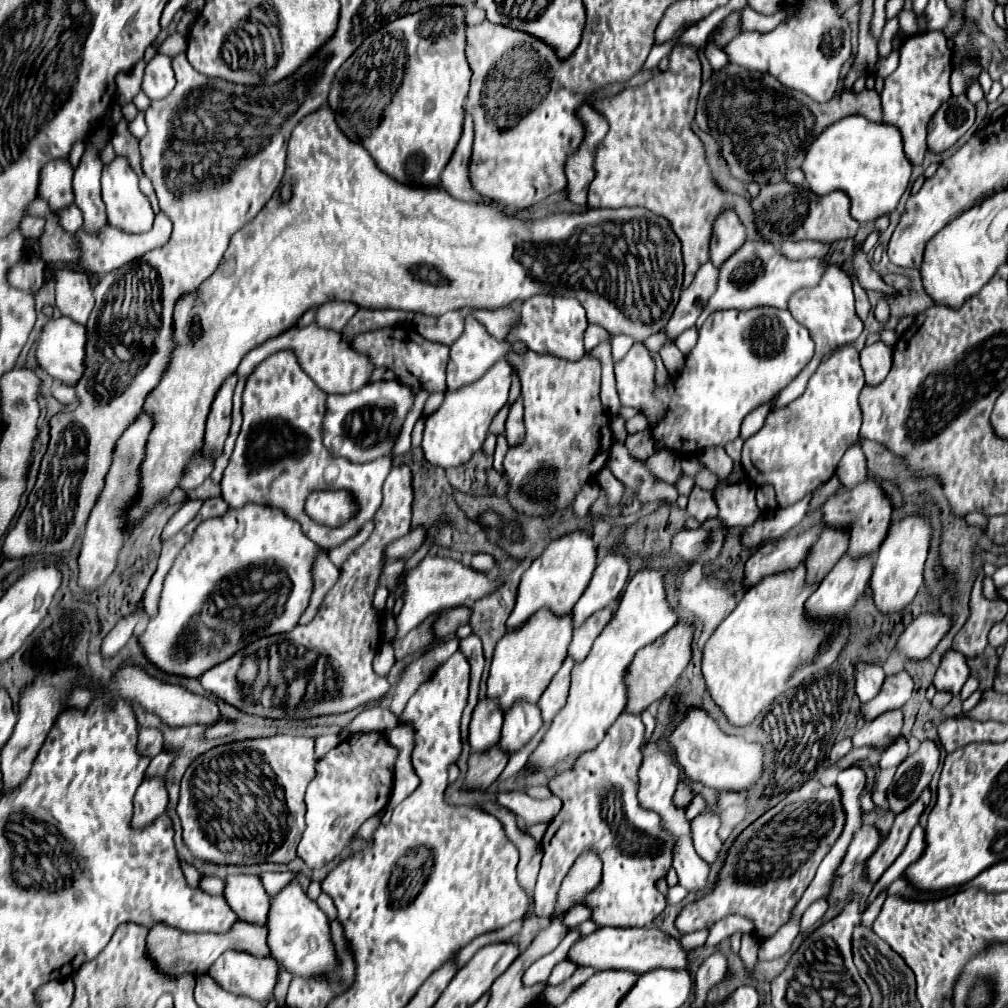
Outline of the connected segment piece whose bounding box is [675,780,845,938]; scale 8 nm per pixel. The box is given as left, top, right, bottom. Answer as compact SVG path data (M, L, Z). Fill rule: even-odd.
M817 780L793 790L775 808L765 812L731 846L715 892L685 906L677 918L677 928L687 934L713 926L729 914L741 914L755 922L755 934L769 938L787 920L801 894L813 880L817 866L839 838L845 824L841 794L835 786L821 786Z

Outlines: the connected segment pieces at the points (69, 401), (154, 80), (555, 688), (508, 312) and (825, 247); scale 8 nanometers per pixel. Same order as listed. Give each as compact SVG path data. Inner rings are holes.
M59 380L53 382L53 396L63 402L65 406L77 406L77 396L75 396L75 388L73 386L67 386Z
M155 54L155 58L145 66L143 92L151 100L165 98L175 86L175 76L171 70L171 58L165 54Z
M567 656L563 666L555 674L555 678L551 680L551 684L547 686L547 690L539 698L539 708L541 708L545 724L551 724L555 714L565 706L565 700L567 700L567 694L569 694L569 678L571 678L573 664L575 664L575 660L571 656Z
M505 306L499 310L477 310L473 312L473 318L477 318L477 322L481 322L493 338L505 340L509 326L513 326L517 320L517 314L519 314L517 308Z
M787 240L781 246L781 252L788 259L800 260L807 258L823 258L829 251L830 244L811 240Z

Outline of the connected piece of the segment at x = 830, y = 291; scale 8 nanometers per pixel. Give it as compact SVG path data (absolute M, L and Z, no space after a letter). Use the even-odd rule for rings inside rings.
M831 264L825 270L825 276L821 276L821 284L817 284L817 288L803 288L801 292L795 292L789 298L787 310L793 314L793 318L799 324L803 324L809 330L809 334L811 334L811 338L815 342L815 356L801 370L801 374L785 390L779 392L775 408L783 408L785 404L791 404L797 396L801 396L805 392L807 382L813 376L813 372L817 370L823 356L831 354L833 350L837 350L837 348L841 348L845 344L853 344L857 340L857 336L863 332L863 322L855 314L855 298L853 298L851 280L849 280L849 276L845 276L845 270L841 266L837 266L837 264Z

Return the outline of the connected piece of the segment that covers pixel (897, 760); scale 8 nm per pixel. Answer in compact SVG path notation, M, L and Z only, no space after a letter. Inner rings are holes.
M899 738L897 744L893 744L887 752L881 754L881 760L879 760L879 768L881 764L885 764L885 768L891 768L891 766L899 766L905 756L909 754L909 742L905 738Z

